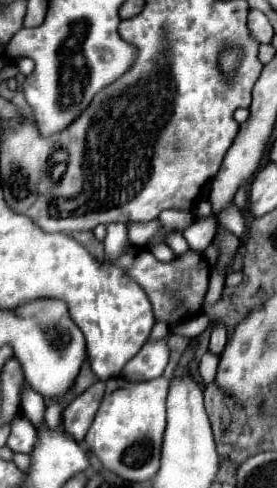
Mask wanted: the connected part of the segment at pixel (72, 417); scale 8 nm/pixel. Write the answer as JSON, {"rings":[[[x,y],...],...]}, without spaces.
{"rings":[[[104,381],[94,383],[80,397],[76,397],[64,411],[64,429],[78,443],[84,439],[84,435],[88,433],[88,429],[96,417],[96,411],[104,399],[104,389],[106,389]]]}

